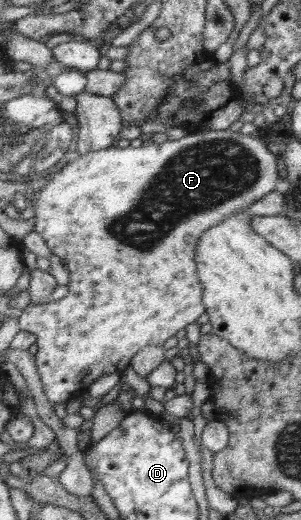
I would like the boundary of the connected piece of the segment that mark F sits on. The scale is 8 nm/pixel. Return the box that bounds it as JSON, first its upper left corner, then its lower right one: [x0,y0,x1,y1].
[17,129,278,408]

